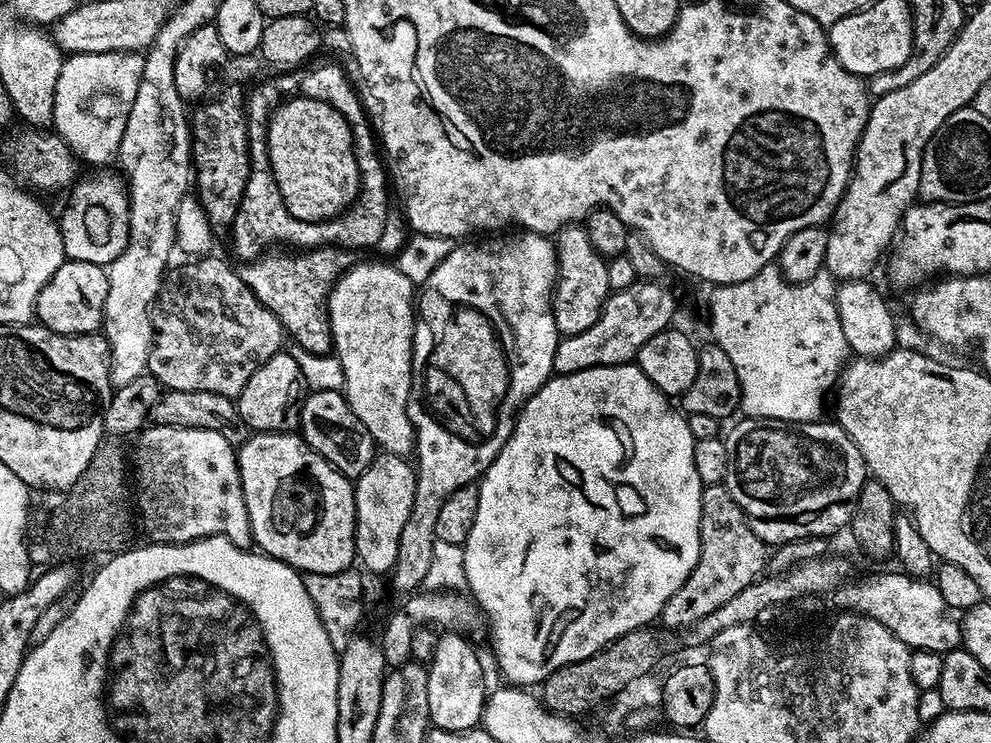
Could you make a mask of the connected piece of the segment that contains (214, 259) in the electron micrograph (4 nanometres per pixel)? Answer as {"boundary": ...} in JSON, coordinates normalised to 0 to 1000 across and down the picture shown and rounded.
{"boundary":[[[210,342],[197,353],[186,353],[190,355],[184,357],[183,361],[175,359],[166,370],[165,381],[161,384],[161,393],[157,398],[157,408],[153,412],[153,470],[149,483],[149,501],[170,525],[192,525],[193,528],[208,525],[212,530],[224,530],[237,536],[244,530],[248,514],[252,514],[252,503],[256,503],[256,498],[260,498],[260,493],[272,487],[272,482],[276,482],[276,476],[284,472],[286,463],[283,462],[288,462],[289,454],[287,440],[283,437],[281,428],[276,428],[276,423],[272,423],[272,417],[268,417],[268,412],[264,412],[264,406],[260,406],[260,401],[252,390],[252,385],[248,385],[248,380],[244,380],[241,365],[237,359],[234,362],[224,346],[218,343]]]}

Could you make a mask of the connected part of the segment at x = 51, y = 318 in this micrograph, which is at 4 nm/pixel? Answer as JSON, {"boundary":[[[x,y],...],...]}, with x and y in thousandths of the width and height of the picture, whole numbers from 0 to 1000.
{"boundary":[[[66,349],[63,358],[42,385],[36,402],[35,429],[64,452],[93,450],[102,440],[109,394],[109,367],[102,357]]]}

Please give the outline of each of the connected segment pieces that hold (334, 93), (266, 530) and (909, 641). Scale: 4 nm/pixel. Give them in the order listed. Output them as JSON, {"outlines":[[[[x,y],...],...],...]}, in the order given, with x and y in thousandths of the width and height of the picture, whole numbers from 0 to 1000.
{"outlines":[[[[323,86],[320,92],[312,90],[303,108],[302,128],[312,129],[318,135],[329,137],[341,148],[349,159],[355,176],[355,192],[359,195],[359,217],[363,230],[363,258],[359,271],[342,289],[325,299],[305,299],[305,293],[297,293],[281,256],[281,245],[274,233],[272,213],[270,211],[270,157],[300,122],[298,101],[283,100],[280,108],[270,108],[259,116],[248,129],[248,155],[250,175],[255,190],[250,195],[250,238],[246,252],[246,265],[238,292],[232,306],[234,315],[234,334],[243,345],[243,351],[253,353],[267,343],[269,328],[280,323],[283,328],[292,328],[295,336],[310,336],[325,331],[341,331],[342,334],[358,334],[366,336],[378,335],[381,320],[385,320],[385,308],[390,306],[390,288],[394,279],[394,237],[390,230],[390,215],[381,198],[381,183],[377,176],[377,167],[371,163],[367,152],[367,140],[355,114],[355,108],[339,86]]],[[[259,581],[251,585],[245,598],[241,599],[238,616],[242,629],[242,647],[244,649],[244,665],[248,670],[248,686],[254,709],[254,724],[257,736],[268,748],[275,748],[279,754],[289,756],[304,773],[316,770],[317,773],[341,774],[356,763],[359,747],[359,684],[358,684],[358,655],[352,642],[347,641],[336,624],[327,620],[320,608],[315,607],[307,595],[307,588],[299,581]]],[[[911,767],[903,769],[892,770],[889,775],[872,775],[869,781],[857,779],[844,793],[842,806],[849,813],[849,820],[865,824],[867,829],[877,829],[882,832],[882,837],[890,837],[890,843],[894,843],[894,848],[898,848],[898,853],[902,853],[902,859],[906,859],[917,875],[938,875],[952,880],[970,871],[973,859],[970,836],[961,830],[964,828],[958,822],[943,785],[936,778],[921,778]]]]}

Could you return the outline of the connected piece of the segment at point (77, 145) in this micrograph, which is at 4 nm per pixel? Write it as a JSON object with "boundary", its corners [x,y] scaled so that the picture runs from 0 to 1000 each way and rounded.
{"boundary":[[[140,70],[66,74],[52,139],[51,171],[84,219],[109,223],[120,211],[131,143],[135,143],[144,102],[145,77]]]}

